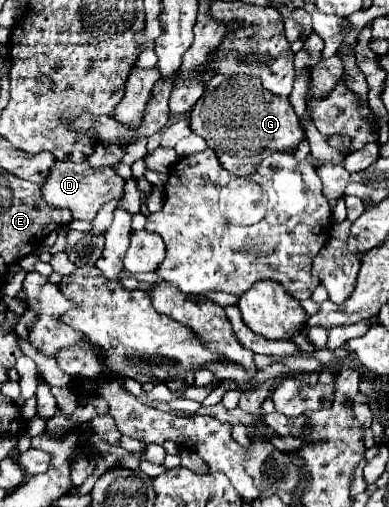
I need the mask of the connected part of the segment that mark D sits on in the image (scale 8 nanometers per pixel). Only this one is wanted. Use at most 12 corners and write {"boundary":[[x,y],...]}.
{"boundary":[[86,160],[60,162],[42,182],[52,208],[94,220],[124,180]]}

